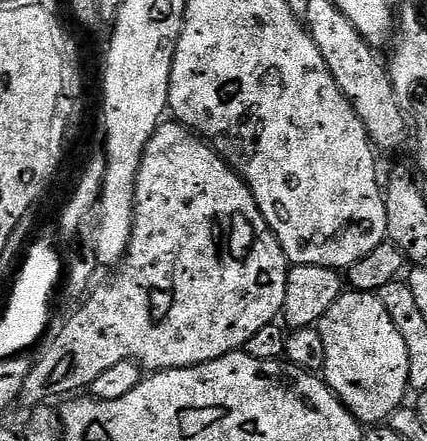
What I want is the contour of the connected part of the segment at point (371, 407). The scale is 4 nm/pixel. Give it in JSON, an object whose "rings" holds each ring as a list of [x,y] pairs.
{"rings":[[[347,290],[322,314],[322,318],[316,324],[316,330],[324,345],[324,361],[321,369],[324,382],[359,424],[381,424],[403,406],[402,398],[410,387],[410,354],[404,345],[404,337],[400,337],[392,317],[388,317],[377,294]]]}

